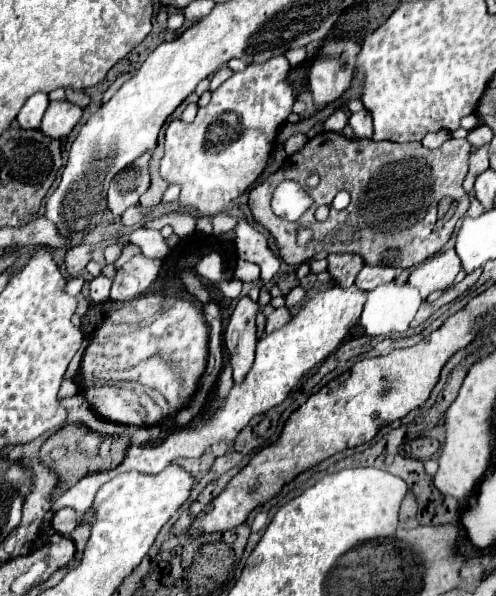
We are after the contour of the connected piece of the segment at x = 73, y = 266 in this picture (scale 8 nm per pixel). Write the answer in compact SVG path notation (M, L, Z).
M78 244L66 252L66 272L70 276L78 276L90 260L92 260L92 246Z

